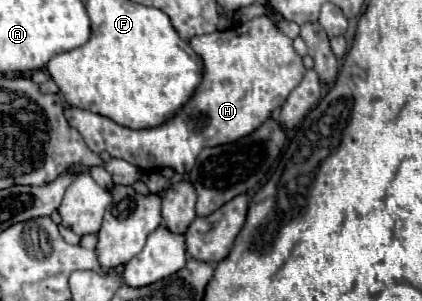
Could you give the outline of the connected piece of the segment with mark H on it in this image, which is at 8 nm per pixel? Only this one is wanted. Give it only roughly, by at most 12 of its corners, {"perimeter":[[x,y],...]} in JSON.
{"perimeter":[[268,16],[194,36],[206,72],[166,124],[128,130],[66,108],[94,154],[188,174],[306,72]]}

